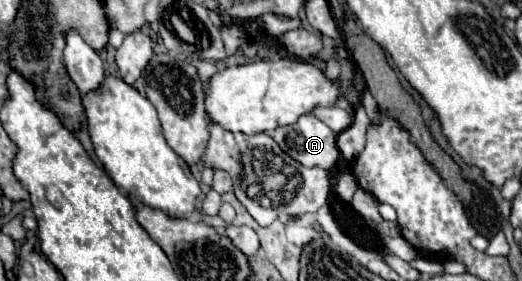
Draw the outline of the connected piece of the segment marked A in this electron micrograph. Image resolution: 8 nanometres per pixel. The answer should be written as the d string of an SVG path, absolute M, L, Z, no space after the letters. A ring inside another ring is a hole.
M314 114L302 116L296 124L276 128L274 140L288 156L308 168L320 166L330 170L340 158L336 134Z

